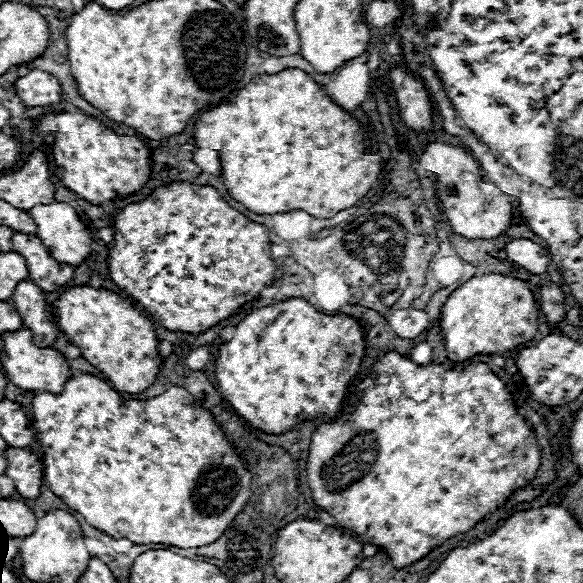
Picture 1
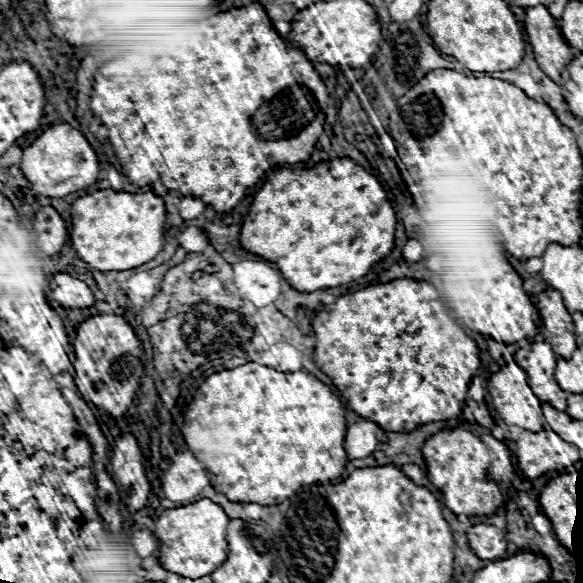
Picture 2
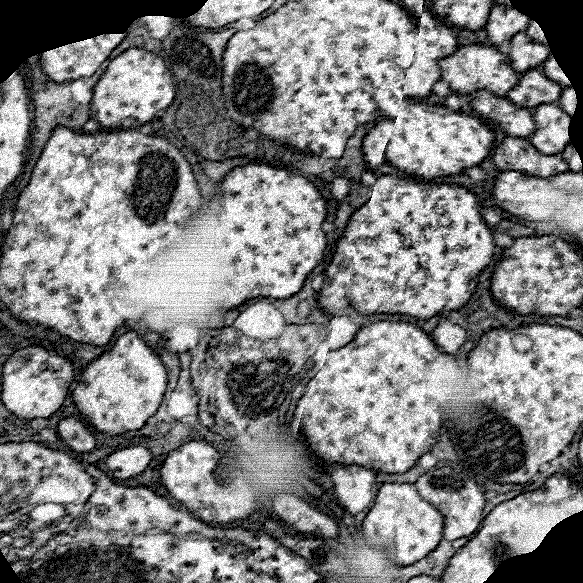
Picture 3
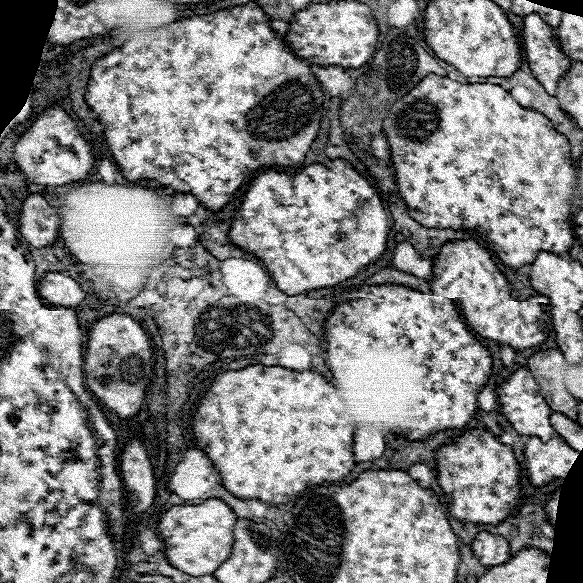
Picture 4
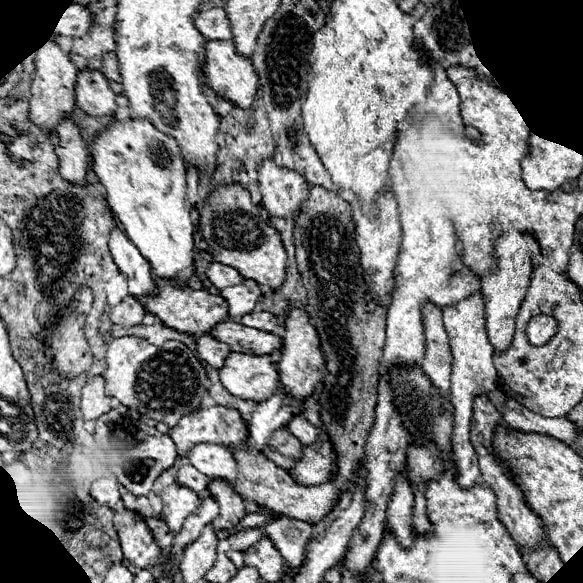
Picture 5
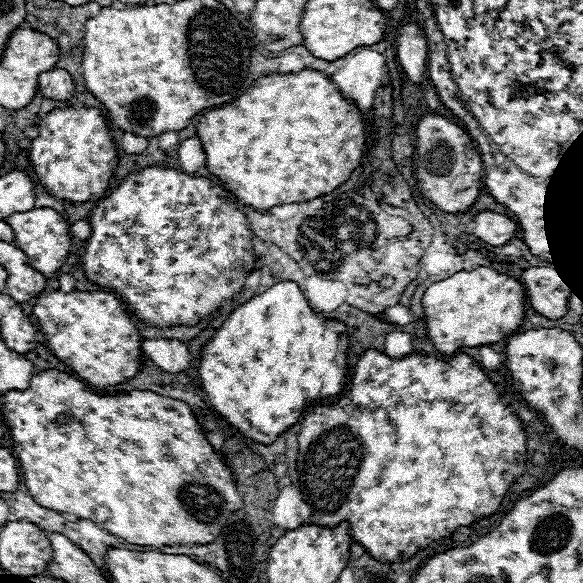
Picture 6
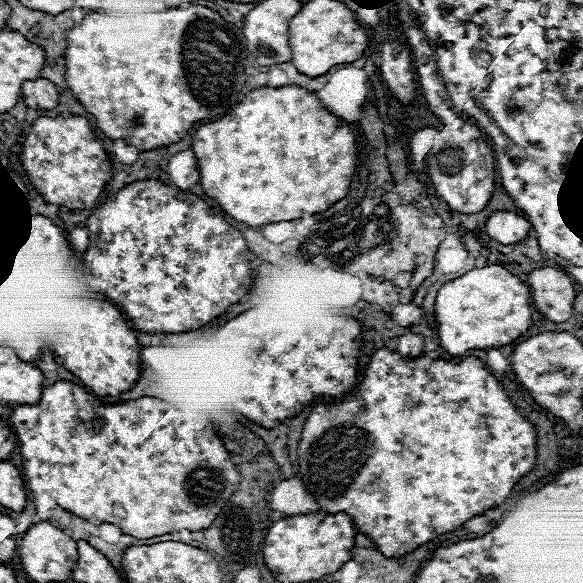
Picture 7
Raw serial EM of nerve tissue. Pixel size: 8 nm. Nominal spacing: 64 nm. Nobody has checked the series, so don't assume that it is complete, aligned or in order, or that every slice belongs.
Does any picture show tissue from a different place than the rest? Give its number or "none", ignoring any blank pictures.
5

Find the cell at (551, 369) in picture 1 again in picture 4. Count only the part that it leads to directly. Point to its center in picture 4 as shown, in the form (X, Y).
(51, 152)

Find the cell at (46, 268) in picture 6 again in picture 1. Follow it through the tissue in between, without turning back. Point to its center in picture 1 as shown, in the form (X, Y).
(69, 240)

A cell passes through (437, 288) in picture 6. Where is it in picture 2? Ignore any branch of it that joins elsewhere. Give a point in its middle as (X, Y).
(114, 230)

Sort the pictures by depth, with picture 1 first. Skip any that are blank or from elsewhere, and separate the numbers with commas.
1, 3, 2, 4, 7, 6

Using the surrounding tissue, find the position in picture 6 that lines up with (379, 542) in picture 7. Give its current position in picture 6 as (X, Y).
(374, 550)

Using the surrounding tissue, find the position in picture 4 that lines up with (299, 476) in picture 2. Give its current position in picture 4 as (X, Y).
(306, 476)

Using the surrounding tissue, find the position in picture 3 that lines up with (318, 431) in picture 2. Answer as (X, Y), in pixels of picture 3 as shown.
(414, 358)

